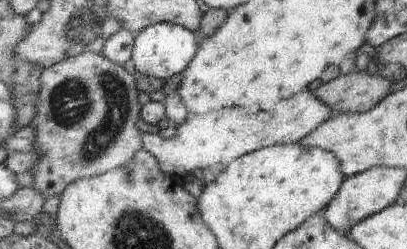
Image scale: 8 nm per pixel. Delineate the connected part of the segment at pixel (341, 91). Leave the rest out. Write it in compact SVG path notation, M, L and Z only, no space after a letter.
M354 69L348 74L339 74L330 82L322 83L311 95L328 106L333 114L358 114L370 110L382 100L389 93L390 85L390 77Z

